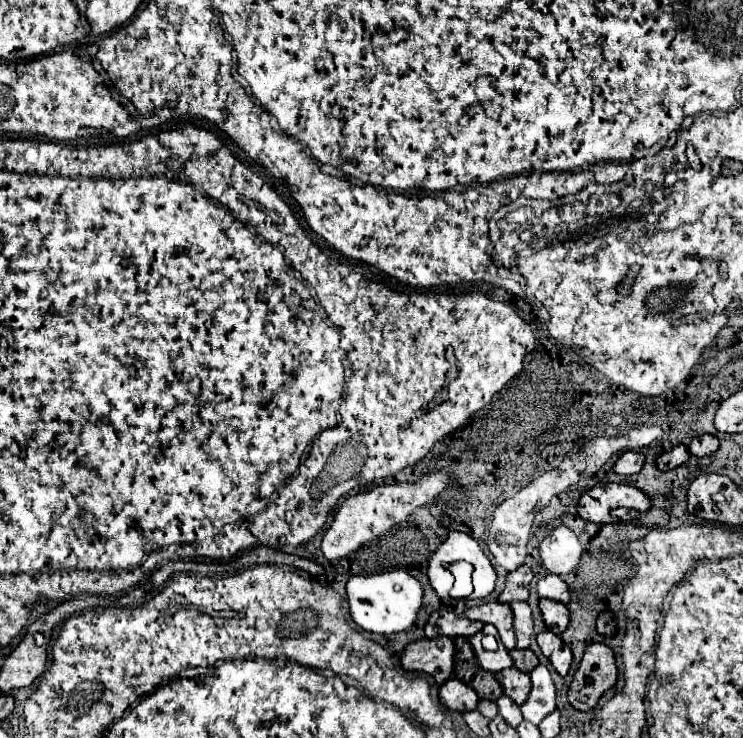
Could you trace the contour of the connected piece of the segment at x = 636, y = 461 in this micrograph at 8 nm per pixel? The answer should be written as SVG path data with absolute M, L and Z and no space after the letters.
M628 450L614 464L614 472L618 472L618 474L638 474L644 466L644 460L646 460L646 456L642 452Z

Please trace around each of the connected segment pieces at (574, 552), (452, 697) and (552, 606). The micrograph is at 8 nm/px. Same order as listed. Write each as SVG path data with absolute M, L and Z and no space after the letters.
M558 526L542 540L540 556L552 574L568 574L580 562L582 544L568 526Z
M456 678L446 680L440 686L440 702L456 712L470 712L478 706L478 694L470 684L464 684Z
M540 600L540 610L544 616L544 622L548 626L548 630L552 630L554 634L562 634L568 628L570 622L570 610L568 606L564 606L562 602L554 602L554 600Z

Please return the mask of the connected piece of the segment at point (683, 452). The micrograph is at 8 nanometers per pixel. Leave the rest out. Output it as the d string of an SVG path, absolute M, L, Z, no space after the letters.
M678 444L678 446L674 446L672 450L660 454L658 460L656 460L656 464L658 464L660 470L672 470L672 468L676 468L676 466L682 466L682 464L688 462L688 460L690 460L688 448L686 448L684 444Z

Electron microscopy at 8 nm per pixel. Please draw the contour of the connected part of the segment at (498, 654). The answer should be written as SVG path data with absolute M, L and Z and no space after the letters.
M486 624L478 634L474 634L474 636L470 638L470 644L472 644L474 652L476 652L476 658L478 658L480 668L484 668L484 670L488 670L488 672L494 672L494 674L500 672L500 670L512 668L514 662L512 662L508 650L502 646L502 642L500 642L498 636L496 636L496 640L498 640L498 650L496 650L496 652L486 652L486 650L482 648L480 640L482 640L482 636L484 636L484 632L498 632L498 630L496 630L494 626Z

